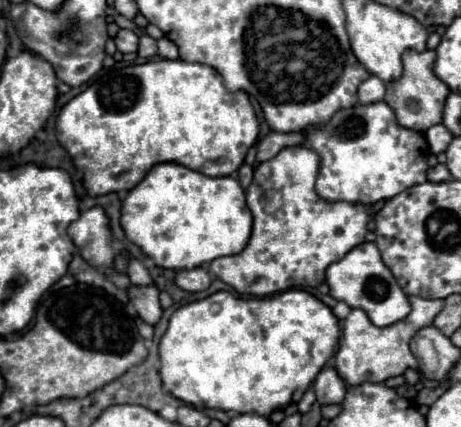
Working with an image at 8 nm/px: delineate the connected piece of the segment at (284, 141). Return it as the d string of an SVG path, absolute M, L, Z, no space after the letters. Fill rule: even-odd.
M271 132L269 136L265 136L256 144L257 163L271 160L275 154L279 154L283 148L287 146L297 146L299 140L303 142L303 134L299 132L291 132L291 134L281 134L281 132Z

